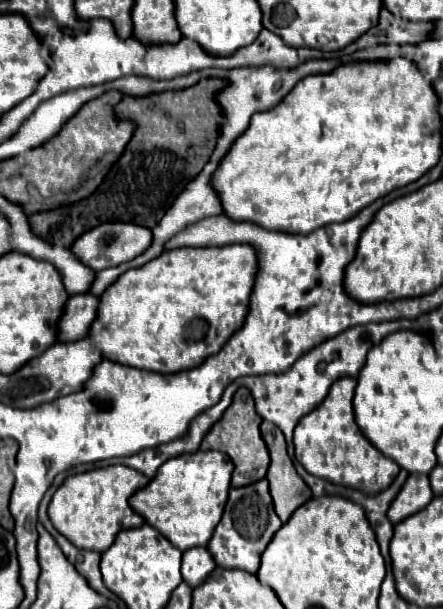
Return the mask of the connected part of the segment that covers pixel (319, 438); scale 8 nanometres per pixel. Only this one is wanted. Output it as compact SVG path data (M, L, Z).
M354 378L336 380L332 384L332 390L328 392L328 398L324 398L324 402L316 406L316 410L300 418L294 430L294 456L306 472L316 474L318 478L328 478L328 482L332 484L356 488L364 494L374 494L378 490L386 490L400 468L396 462L378 452L356 426L352 410L354 388Z

